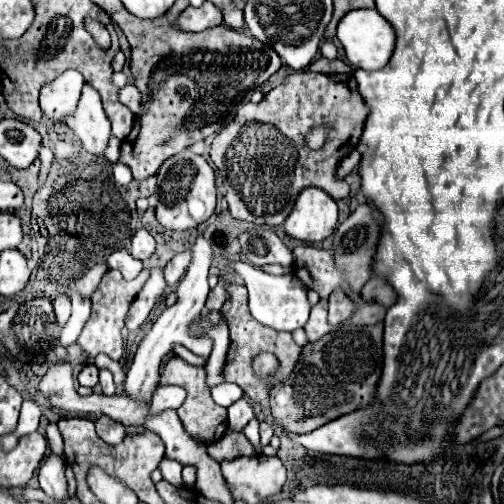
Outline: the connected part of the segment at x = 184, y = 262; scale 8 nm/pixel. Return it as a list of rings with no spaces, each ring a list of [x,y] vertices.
[[[184,251],[168,261],[168,265],[164,267],[164,275],[166,275],[168,285],[178,285],[178,281],[184,277],[184,273],[188,269],[188,259],[190,259],[190,251]]]

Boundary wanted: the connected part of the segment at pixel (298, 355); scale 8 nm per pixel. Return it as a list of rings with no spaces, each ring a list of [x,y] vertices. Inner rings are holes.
[[[230,283],[228,285],[228,301],[224,303],[222,307],[222,313],[224,317],[228,319],[228,325],[230,325],[230,349],[228,349],[228,359],[226,359],[226,365],[224,365],[224,379],[226,381],[232,381],[232,383],[238,383],[244,393],[254,401],[254,403],[262,403],[266,405],[268,403],[268,393],[270,389],[288,379],[290,373],[294,371],[294,367],[302,361],[302,347],[294,343],[292,339],[292,333],[286,333],[286,331],[274,331],[262,323],[256,323],[256,319],[250,315],[248,311],[248,295],[246,295],[246,287],[244,285],[236,285],[236,283]],[[260,353],[272,353],[276,355],[278,359],[278,369],[272,377],[268,379],[260,379],[256,377],[254,369],[252,369],[252,361],[256,355]]]

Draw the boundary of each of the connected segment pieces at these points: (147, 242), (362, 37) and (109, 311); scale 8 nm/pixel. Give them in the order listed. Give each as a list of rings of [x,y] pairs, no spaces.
[[[140,227],[140,229],[134,233],[134,237],[132,237],[130,253],[132,253],[132,257],[144,261],[144,259],[148,259],[148,257],[154,253],[154,245],[156,245],[154,237],[152,237],[144,227]]]
[[[356,9],[344,15],[344,19],[338,23],[336,37],[344,45],[350,65],[356,69],[364,69],[364,71],[382,69],[390,61],[394,43],[396,43],[396,33],[392,25],[382,15],[378,15],[376,9]]]
[[[108,269],[106,275],[102,277],[98,289],[92,295],[92,315],[88,319],[88,323],[84,325],[80,337],[78,337],[78,345],[86,351],[88,361],[98,355],[98,353],[106,353],[112,359],[120,359],[124,353],[124,341],[122,341],[122,327],[124,327],[124,317],[132,305],[132,301],[136,299],[140,289],[144,287],[146,279],[148,279],[148,269],[142,269],[140,275],[131,281],[126,281],[118,270]]]

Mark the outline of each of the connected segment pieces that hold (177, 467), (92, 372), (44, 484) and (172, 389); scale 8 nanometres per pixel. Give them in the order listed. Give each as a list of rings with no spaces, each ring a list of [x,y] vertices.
[[[164,457],[164,459],[160,461],[158,469],[160,469],[162,477],[164,477],[168,483],[172,483],[172,485],[176,485],[176,487],[184,487],[182,477],[180,477],[180,473],[182,473],[182,465],[180,465],[180,463],[176,463],[176,461],[170,459],[170,457]]]
[[[84,365],[84,369],[78,375],[78,383],[82,387],[94,387],[98,383],[98,369],[94,365]]]
[[[50,451],[44,461],[42,467],[38,469],[38,483],[40,489],[56,499],[56,501],[64,501],[66,499],[66,477],[64,477],[64,467],[66,461],[62,455],[56,455],[54,451]]]
[[[158,385],[152,395],[152,411],[158,413],[162,409],[178,409],[186,399],[186,393],[182,387],[176,385]]]

